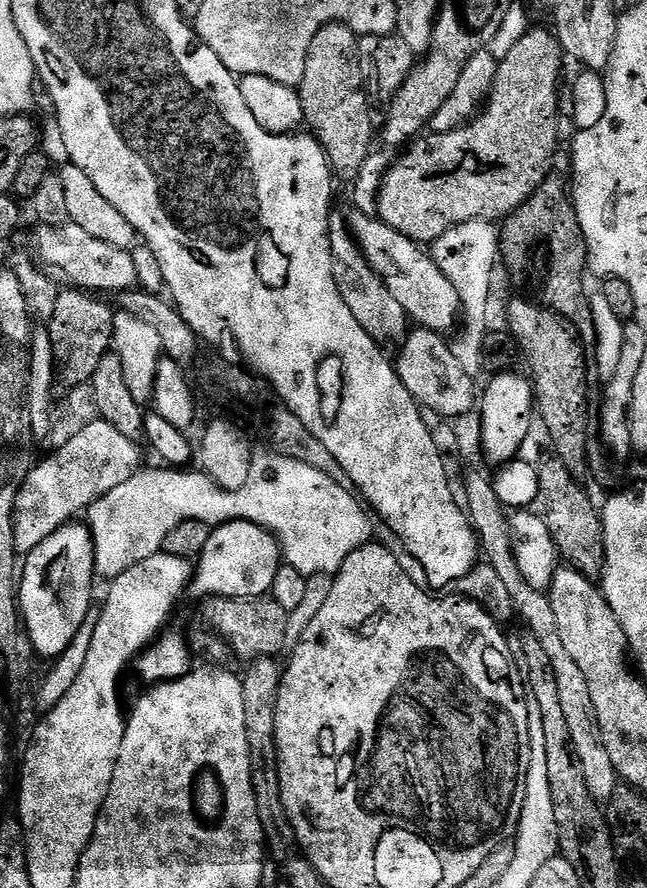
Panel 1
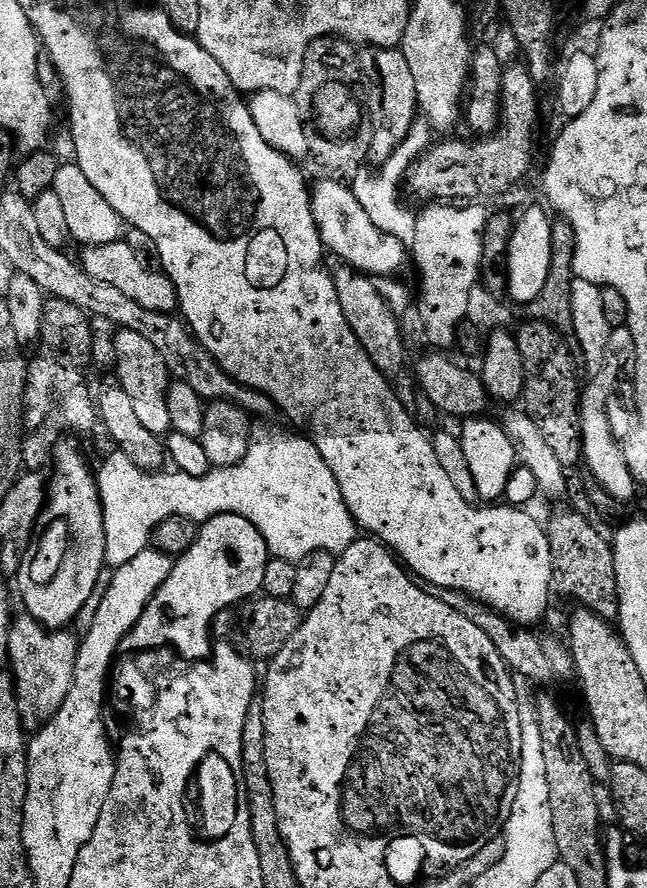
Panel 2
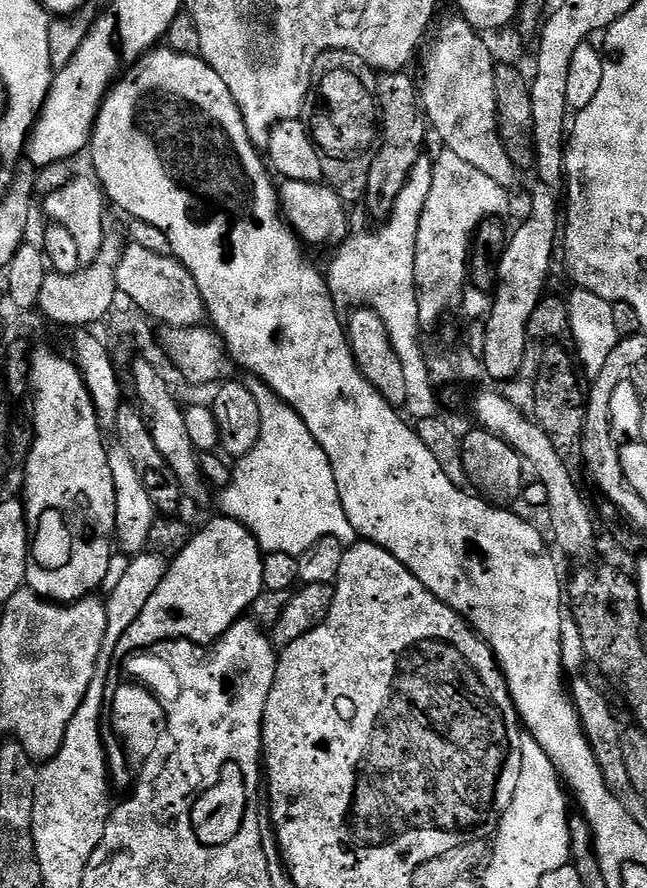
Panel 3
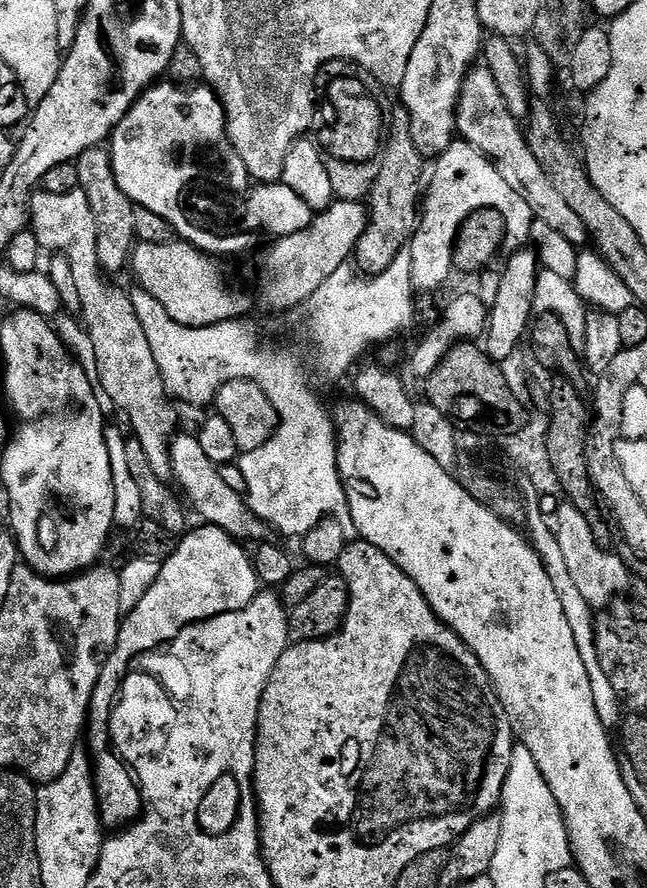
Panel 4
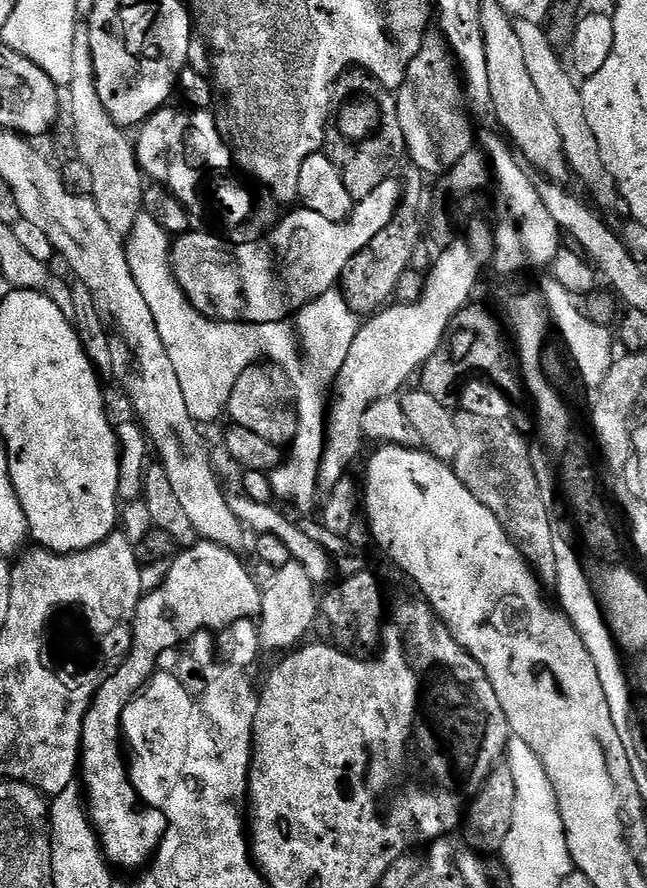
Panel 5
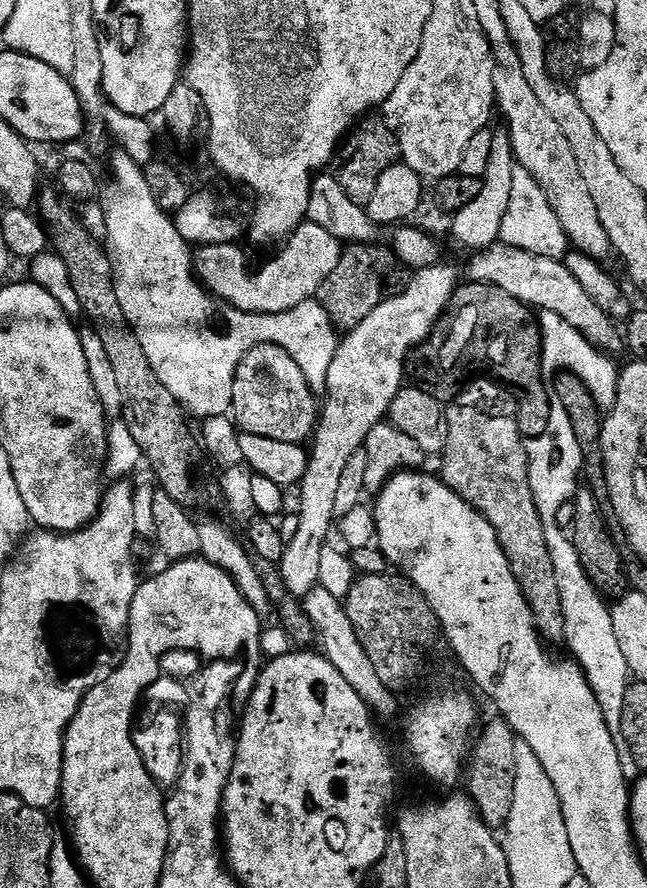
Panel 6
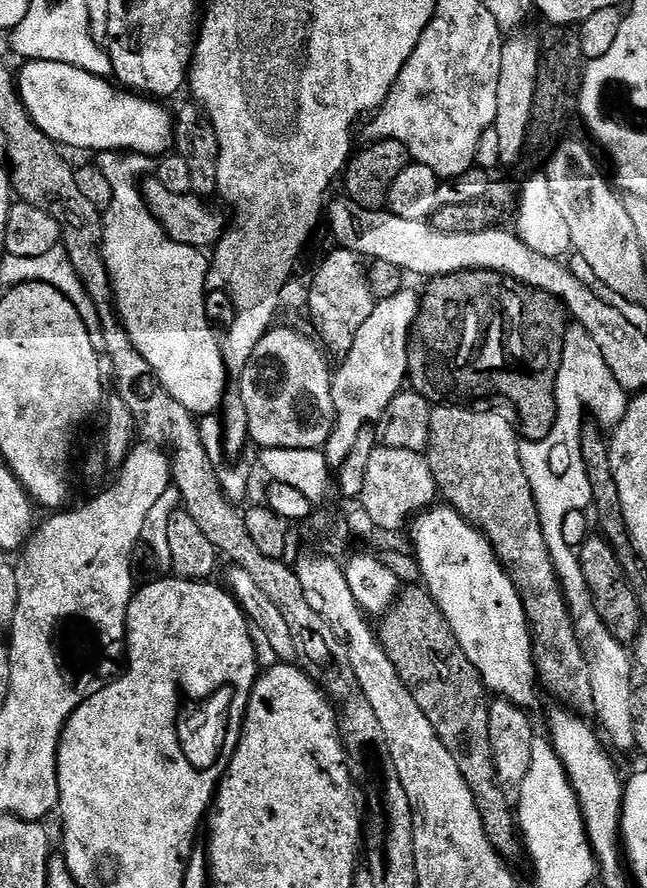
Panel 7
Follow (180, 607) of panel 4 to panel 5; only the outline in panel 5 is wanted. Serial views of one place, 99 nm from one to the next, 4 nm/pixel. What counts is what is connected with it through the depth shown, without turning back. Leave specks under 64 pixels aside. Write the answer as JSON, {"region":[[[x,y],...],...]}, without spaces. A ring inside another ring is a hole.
{"region":[[[200,540],[169,563],[162,584],[137,604],[130,620],[132,649],[127,649],[112,675],[104,679],[80,727],[78,772],[82,780],[84,776],[82,792],[86,797],[86,811],[104,859],[113,869],[143,869],[156,855],[156,847],[168,825],[168,819],[157,808],[142,803],[126,767],[120,735],[120,719],[126,702],[147,684],[160,648],[176,644],[180,636],[190,636],[194,630],[204,630],[204,624],[228,624],[228,620],[236,620],[236,616],[245,616],[254,608],[260,608],[261,591],[261,585],[252,581],[231,549]]]}

